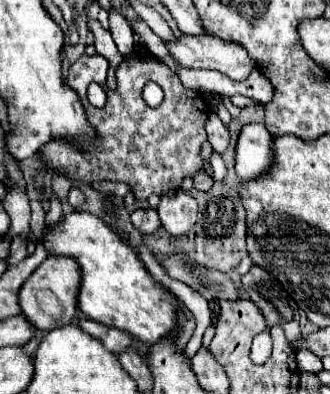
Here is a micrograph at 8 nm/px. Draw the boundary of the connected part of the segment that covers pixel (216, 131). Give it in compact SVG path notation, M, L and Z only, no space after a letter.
M209 114L207 122L205 122L205 130L207 130L207 140L211 142L213 150L217 150L219 154L223 154L223 150L227 148L229 132L227 132L225 124L217 118L217 114Z

